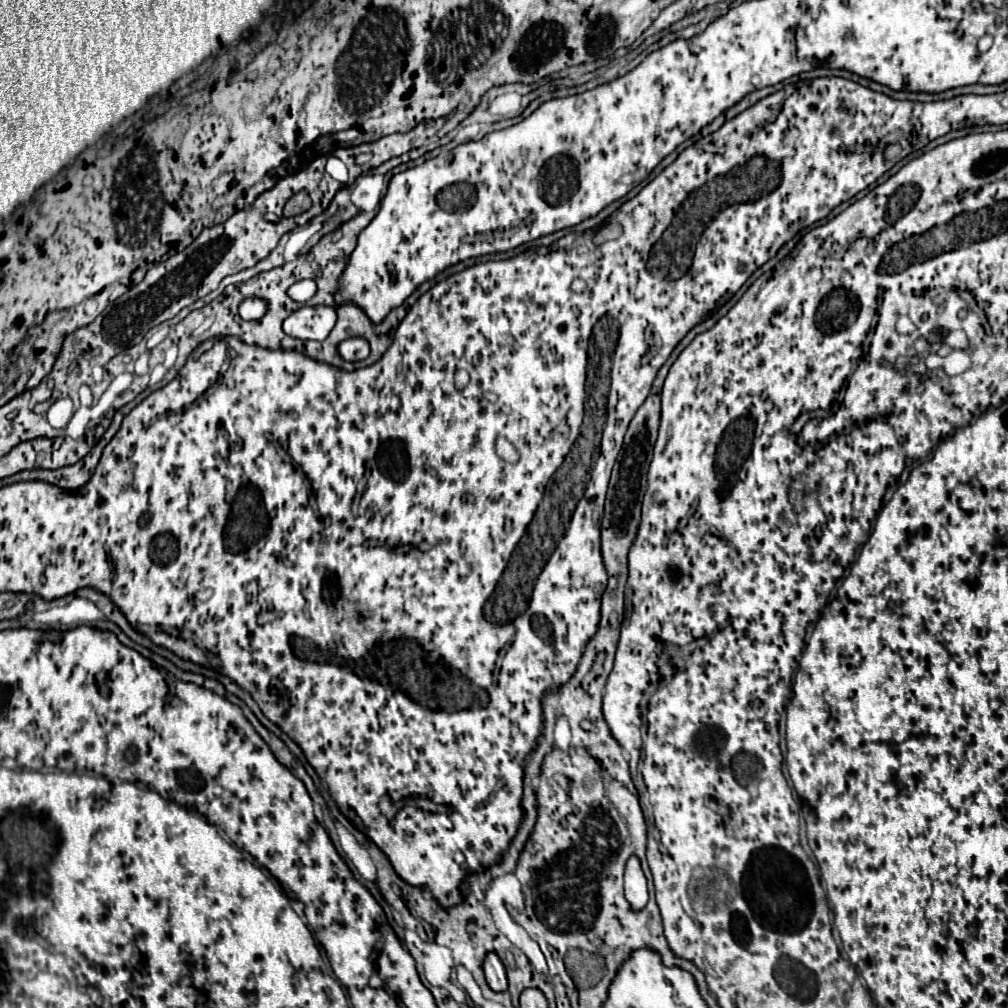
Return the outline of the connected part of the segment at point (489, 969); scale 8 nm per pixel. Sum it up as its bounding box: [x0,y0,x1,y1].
[484,951,508,991]

